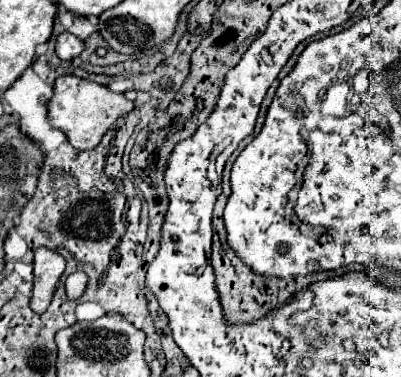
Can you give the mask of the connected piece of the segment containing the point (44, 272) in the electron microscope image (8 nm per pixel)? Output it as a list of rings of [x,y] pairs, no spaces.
[[[49,248],[35,250],[35,280],[33,280],[33,296],[31,296],[31,310],[43,314],[53,300],[55,286],[65,272],[65,258]]]

